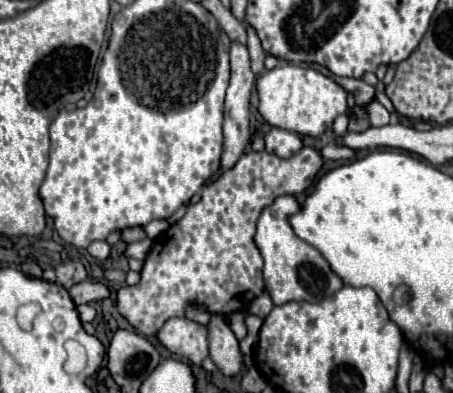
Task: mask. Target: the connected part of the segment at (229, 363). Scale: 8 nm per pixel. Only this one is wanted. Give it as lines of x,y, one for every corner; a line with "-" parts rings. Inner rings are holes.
212,317
208,323
208,331
210,331
208,335
210,357
216,363
216,367
228,377
238,375
242,367
242,353
238,347
238,339
234,337
226,319

